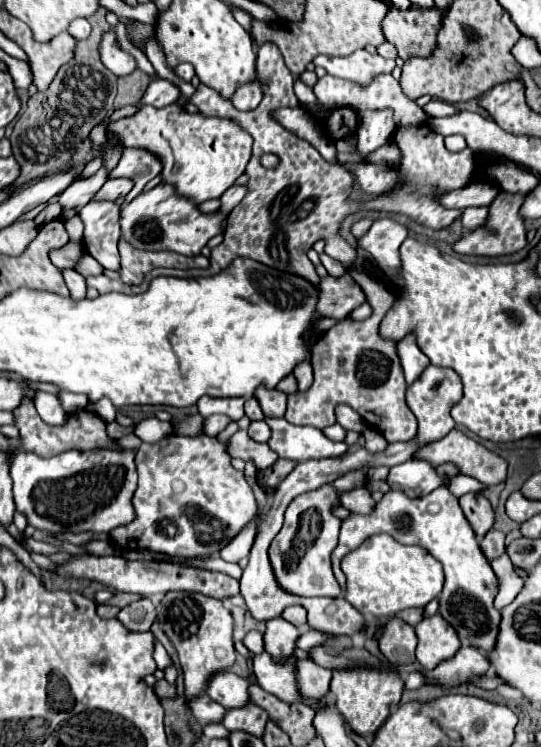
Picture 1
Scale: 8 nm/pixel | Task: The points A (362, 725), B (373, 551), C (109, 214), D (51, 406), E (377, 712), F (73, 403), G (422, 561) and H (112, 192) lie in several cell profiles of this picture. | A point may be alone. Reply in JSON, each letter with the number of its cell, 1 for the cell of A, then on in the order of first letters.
{"A":1,"B":2,"C":3,"D":4,"E":1,"F":5,"G":2,"H":6}

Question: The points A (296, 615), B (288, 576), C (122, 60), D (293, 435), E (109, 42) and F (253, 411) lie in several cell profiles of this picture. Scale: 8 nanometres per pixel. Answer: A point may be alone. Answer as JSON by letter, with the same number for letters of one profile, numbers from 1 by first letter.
{"A":1,"B":2,"C":3,"D":4,"E":3,"F":5}

